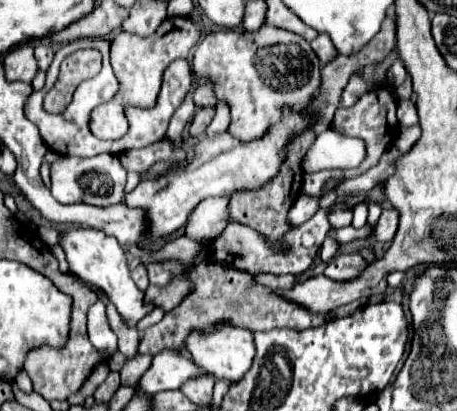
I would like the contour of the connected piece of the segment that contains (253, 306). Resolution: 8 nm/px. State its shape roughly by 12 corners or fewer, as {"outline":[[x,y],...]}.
{"outline":[[195,276],[193,292],[143,332],[137,354],[179,348],[191,330],[323,326],[251,276]]}

